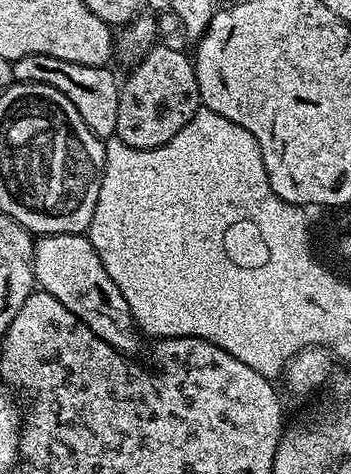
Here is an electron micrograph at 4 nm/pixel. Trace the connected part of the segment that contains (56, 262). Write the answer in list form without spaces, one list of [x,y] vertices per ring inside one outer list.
[[[75,232],[38,235],[33,245],[33,279],[40,291],[59,298],[79,322],[86,324],[116,352],[133,354],[143,341],[127,306],[127,298],[119,294],[119,286],[111,282],[111,274],[103,270],[103,262],[99,262],[99,254],[95,254],[95,246],[91,246],[88,235]]]

